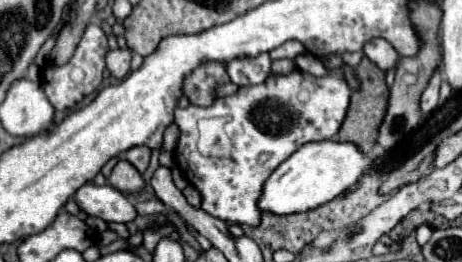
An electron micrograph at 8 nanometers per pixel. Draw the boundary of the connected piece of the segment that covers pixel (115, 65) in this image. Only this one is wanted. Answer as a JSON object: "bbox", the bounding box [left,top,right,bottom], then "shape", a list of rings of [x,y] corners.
{"bbox":[107,49,131,79],"shape":[[[109,49],[107,53],[107,69],[111,71],[113,77],[123,79],[131,69],[129,69],[129,61],[131,61],[131,51],[129,49]]]}

